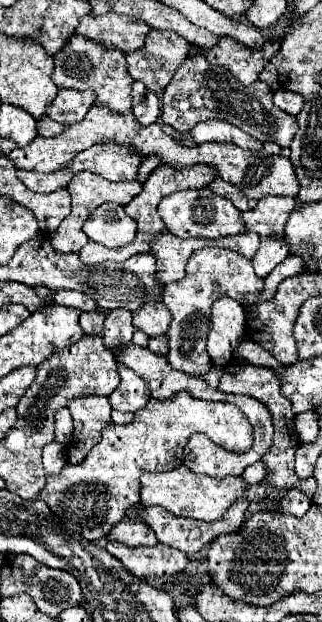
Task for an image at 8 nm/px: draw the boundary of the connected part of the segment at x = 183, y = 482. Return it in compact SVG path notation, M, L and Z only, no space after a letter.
M177 466L171 472L163 474L143 474L141 478L141 504L143 506L163 506L167 512L175 516L187 516L195 520L219 520L227 508L239 500L247 498L249 502L257 504L266 497L266 487L263 483L247 484L239 476L227 476L227 478L207 478L201 474L191 472L187 466Z

